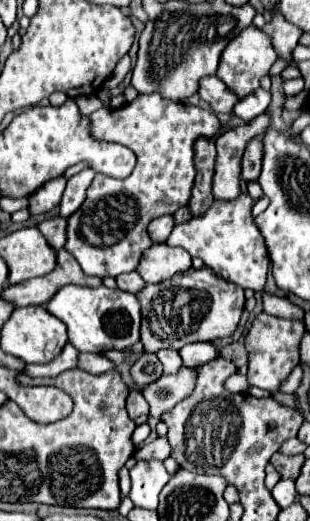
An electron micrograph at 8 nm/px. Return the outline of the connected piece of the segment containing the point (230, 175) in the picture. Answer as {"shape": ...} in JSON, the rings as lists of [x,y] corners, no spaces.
{"shape":[[[263,113],[251,123],[229,129],[217,137],[217,165],[213,179],[213,195],[217,201],[233,201],[241,195],[241,157],[249,141],[263,135],[269,123],[271,117]]]}

